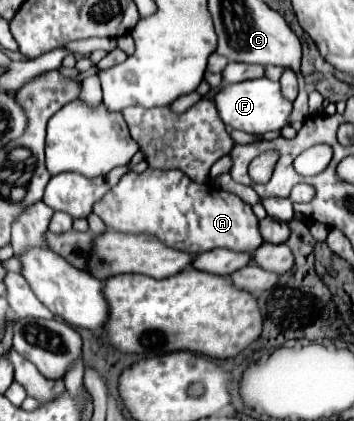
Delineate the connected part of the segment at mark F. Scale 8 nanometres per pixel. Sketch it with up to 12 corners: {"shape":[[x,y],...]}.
{"shape":[[267,77],[223,85],[213,103],[231,129],[283,129],[293,107]]}

